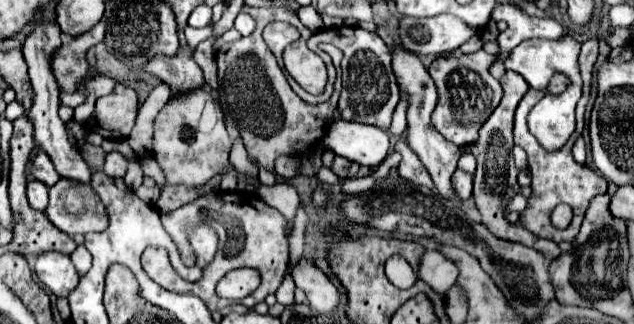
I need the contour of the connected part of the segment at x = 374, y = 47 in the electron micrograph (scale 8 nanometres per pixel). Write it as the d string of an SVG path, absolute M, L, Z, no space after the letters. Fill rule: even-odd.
M342 25L338 29L324 29L316 33L318 41L336 45L342 53L342 95L338 101L338 111L346 121L358 121L376 125L380 129L388 129L392 121L394 107L400 99L400 87L396 75L392 71L392 49L378 35L364 31L362 27Z

